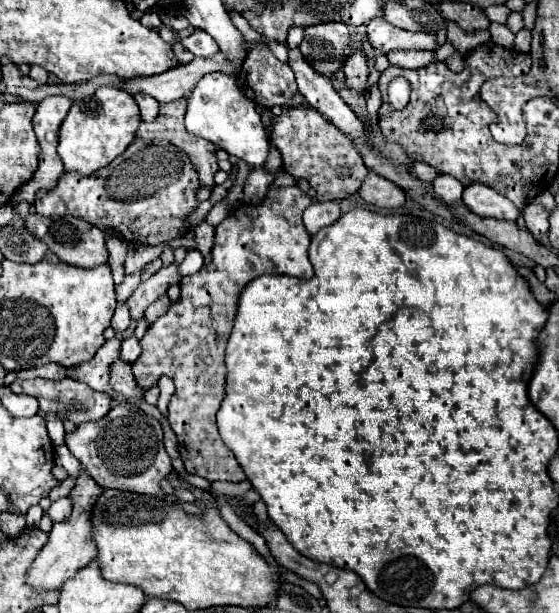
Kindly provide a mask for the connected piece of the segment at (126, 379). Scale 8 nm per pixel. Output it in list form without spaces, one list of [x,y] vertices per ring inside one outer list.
[[[119,359],[119,361],[111,367],[111,387],[113,387],[117,393],[125,395],[131,405],[137,403],[137,393],[139,393],[141,389],[137,387],[137,381],[135,381],[135,377],[133,377],[133,373],[131,373],[131,365],[129,365],[129,363],[123,363],[123,361]]]

